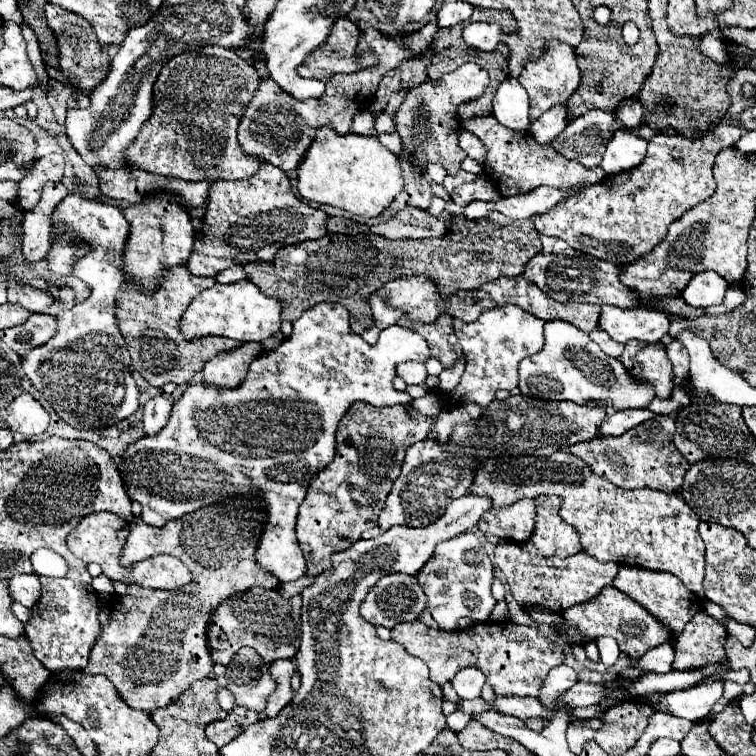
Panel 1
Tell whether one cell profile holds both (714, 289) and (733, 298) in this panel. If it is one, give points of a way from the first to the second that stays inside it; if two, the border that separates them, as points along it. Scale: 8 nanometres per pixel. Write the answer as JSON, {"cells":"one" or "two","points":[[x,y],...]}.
{"cells":"two","points":[[703,308],[720,305],[720,303],[722,303],[722,301],[724,300],[726,291],[729,288]]}

